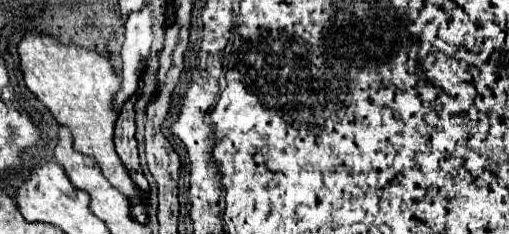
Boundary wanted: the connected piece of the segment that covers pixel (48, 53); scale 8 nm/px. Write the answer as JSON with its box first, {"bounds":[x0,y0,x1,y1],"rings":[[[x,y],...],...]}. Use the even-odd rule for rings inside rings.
{"bounds":[17,31,143,197],"rings":[[[29,31],[23,35],[23,39],[17,43],[17,53],[21,59],[21,71],[23,71],[23,79],[25,79],[27,89],[53,113],[53,117],[59,123],[69,127],[69,131],[75,139],[75,149],[83,155],[93,157],[97,161],[97,165],[101,167],[101,173],[105,175],[105,179],[109,183],[113,183],[121,193],[125,193],[127,197],[143,197],[143,193],[131,181],[121,159],[117,157],[115,145],[113,145],[113,127],[117,121],[117,113],[111,109],[111,101],[113,101],[115,93],[119,91],[121,81],[117,79],[111,63],[103,55],[99,55],[97,51],[83,49],[77,45],[65,45],[65,43],[55,41],[51,35],[41,35],[35,31]]]}

